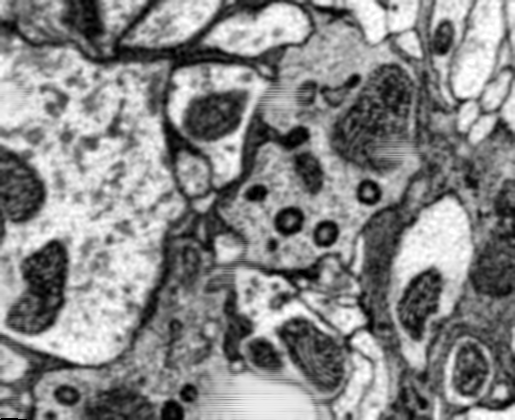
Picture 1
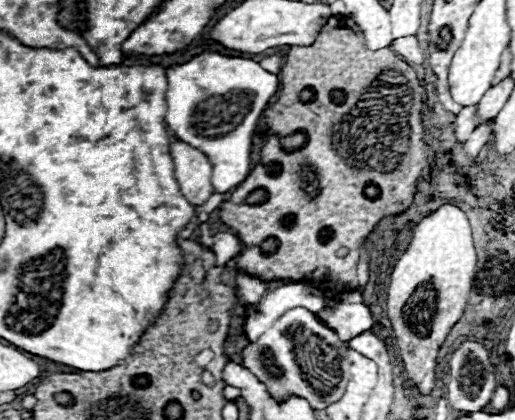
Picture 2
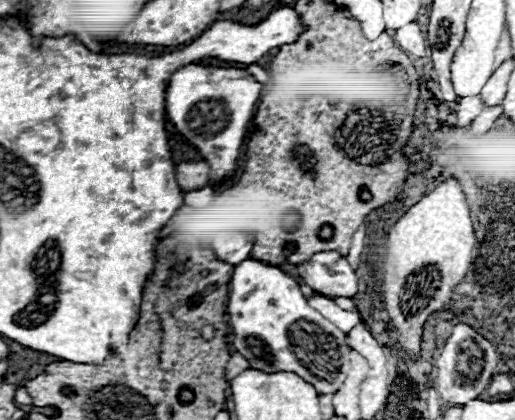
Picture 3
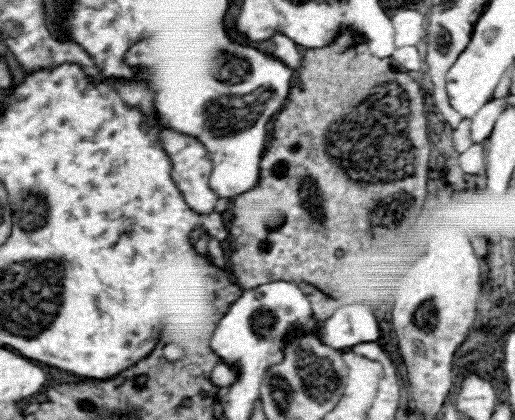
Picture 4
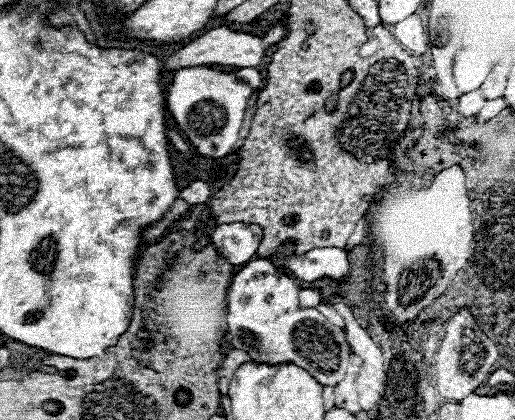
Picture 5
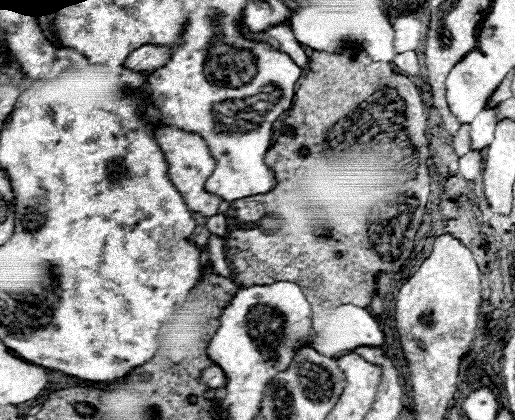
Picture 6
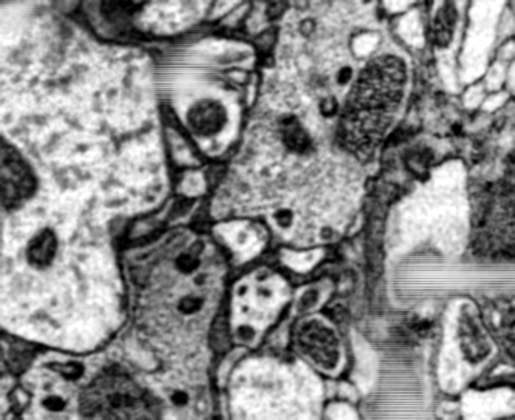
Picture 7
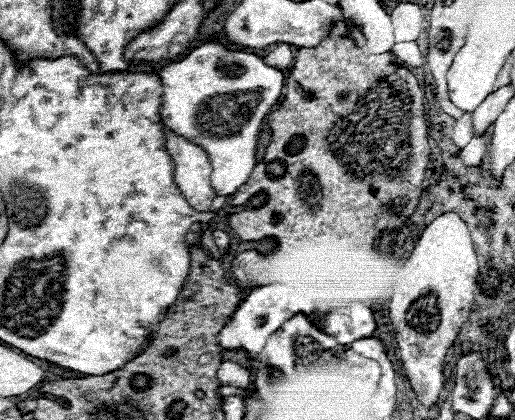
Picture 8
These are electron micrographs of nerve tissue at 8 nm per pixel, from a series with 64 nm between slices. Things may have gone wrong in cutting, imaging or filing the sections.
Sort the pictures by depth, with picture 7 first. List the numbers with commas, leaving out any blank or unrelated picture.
7, 5, 3, 1, 2, 8, 4, 6

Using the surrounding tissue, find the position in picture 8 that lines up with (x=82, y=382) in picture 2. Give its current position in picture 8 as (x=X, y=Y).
(x=82, y=382)

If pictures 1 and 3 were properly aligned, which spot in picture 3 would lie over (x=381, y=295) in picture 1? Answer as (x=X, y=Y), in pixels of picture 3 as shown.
(x=381, y=295)

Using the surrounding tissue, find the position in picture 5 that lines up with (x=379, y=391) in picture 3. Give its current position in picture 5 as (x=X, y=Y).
(x=379, y=391)

